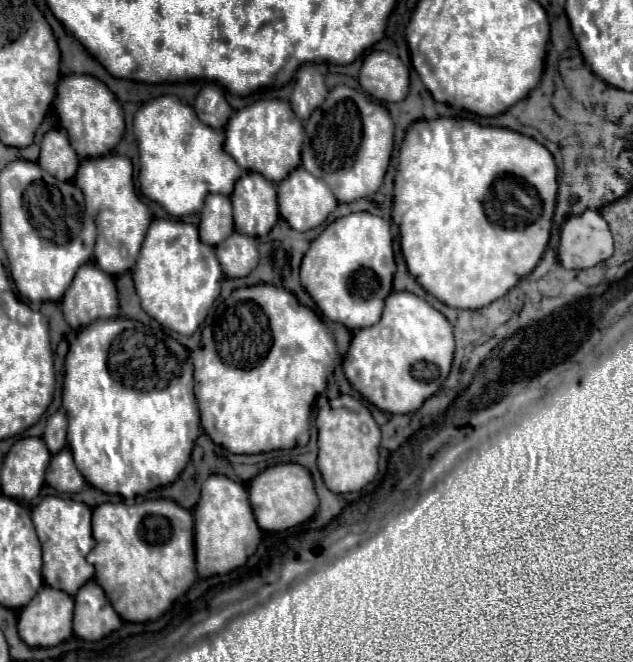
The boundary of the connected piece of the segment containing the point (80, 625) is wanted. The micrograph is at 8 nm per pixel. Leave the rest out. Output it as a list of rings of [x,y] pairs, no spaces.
[[[96,580],[84,584],[74,596],[74,634],[84,640],[100,640],[102,636],[118,630],[122,618],[114,612]]]

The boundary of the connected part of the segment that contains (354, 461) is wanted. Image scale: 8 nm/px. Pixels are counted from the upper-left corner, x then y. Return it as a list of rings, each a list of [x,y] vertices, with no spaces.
[[[348,408],[320,410],[316,416],[318,426],[318,468],[324,484],[332,492],[358,492],[376,478],[378,472],[378,444],[380,428],[370,410],[352,412]]]

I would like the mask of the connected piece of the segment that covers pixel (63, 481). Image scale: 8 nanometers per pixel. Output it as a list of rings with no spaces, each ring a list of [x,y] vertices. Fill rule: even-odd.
[[[64,448],[64,452],[58,452],[52,456],[52,462],[46,472],[46,484],[50,484],[58,492],[80,492],[84,488],[84,476],[80,476],[70,448]]]

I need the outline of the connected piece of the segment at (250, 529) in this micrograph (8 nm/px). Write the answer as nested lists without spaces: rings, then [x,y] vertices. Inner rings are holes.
[[[212,474],[202,484],[200,502],[194,508],[194,542],[196,568],[200,576],[228,574],[246,564],[262,540],[262,532],[254,520],[248,492],[240,482]],[[244,558],[244,560],[242,560]]]

